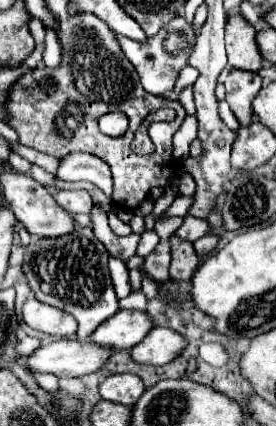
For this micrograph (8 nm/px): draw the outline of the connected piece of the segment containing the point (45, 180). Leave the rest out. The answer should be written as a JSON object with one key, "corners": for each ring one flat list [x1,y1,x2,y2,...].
{"corners":[[32,165,30,176,37,182,42,184,51,194,56,192,58,188,54,186,54,176,37,165]]}

